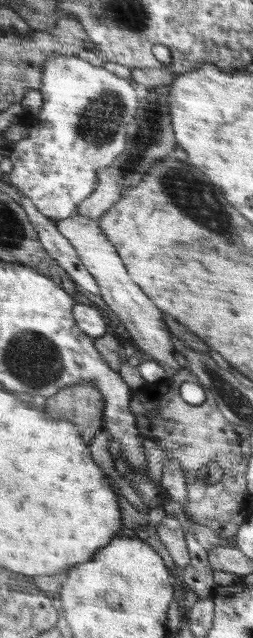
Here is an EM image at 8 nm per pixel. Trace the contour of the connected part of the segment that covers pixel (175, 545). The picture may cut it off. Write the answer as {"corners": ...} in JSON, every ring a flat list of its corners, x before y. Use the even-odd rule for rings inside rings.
{"corners":[[167,515,156,526,156,529,162,543,174,559,177,570,179,573,182,572,183,568,190,562,190,555,179,519]]}

